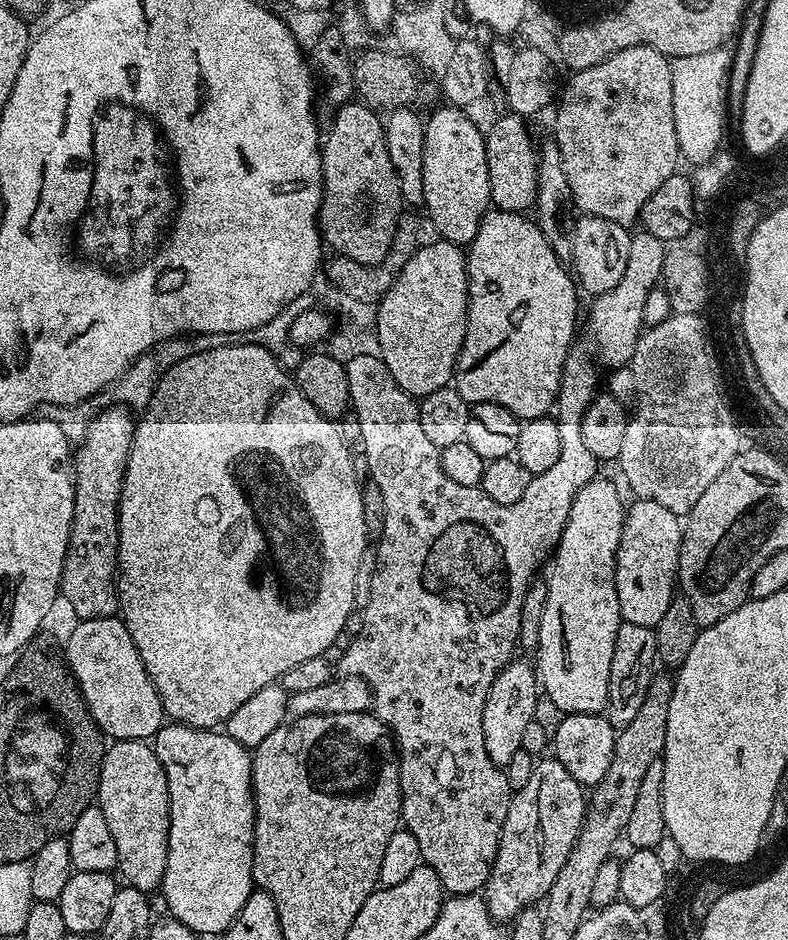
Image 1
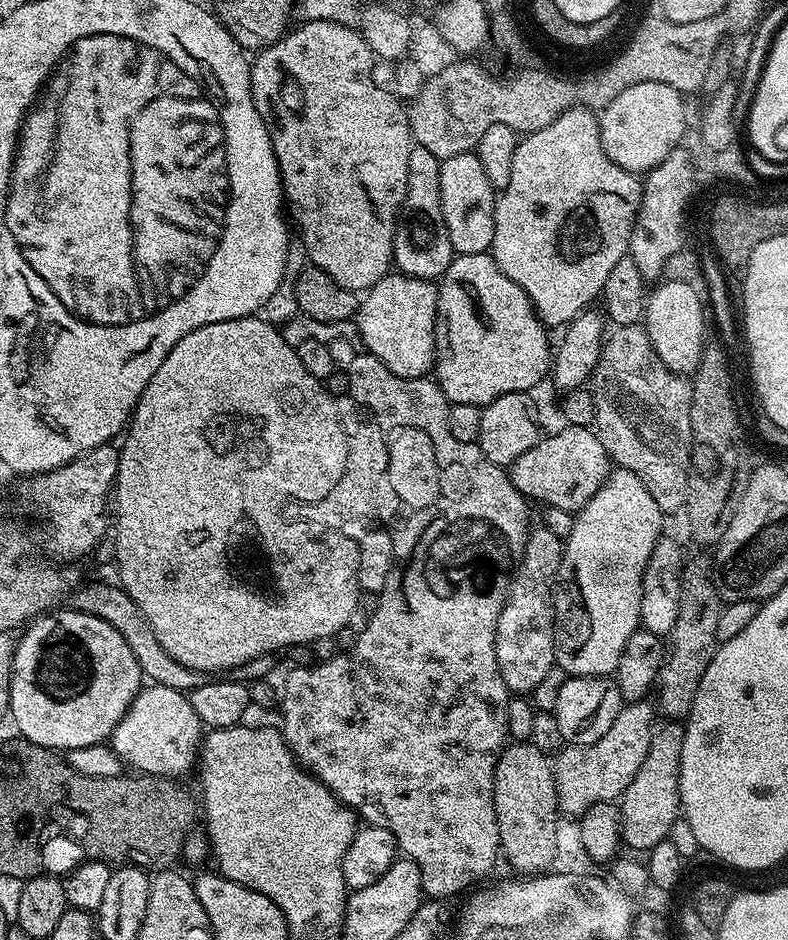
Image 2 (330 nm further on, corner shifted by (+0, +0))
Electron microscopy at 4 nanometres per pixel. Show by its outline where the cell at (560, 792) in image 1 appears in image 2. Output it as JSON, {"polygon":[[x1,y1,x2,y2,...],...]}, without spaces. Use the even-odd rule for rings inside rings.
{"polygon":[[647,699,625,703,620,709,618,718,614,718,614,726,610,726,610,730,606,730,606,734,602,734,602,738,598,738,598,742,573,746,556,756,557,766,554,769,556,799,559,811,563,815,565,812,568,816,579,818,584,815,586,810,590,810,590,806,619,801,620,797,624,795,626,786,630,786,630,782,634,782,634,774,638,774,638,766,642,766,642,762,646,762,646,754,650,750,654,731,652,719,658,716,657,709,648,703]]}

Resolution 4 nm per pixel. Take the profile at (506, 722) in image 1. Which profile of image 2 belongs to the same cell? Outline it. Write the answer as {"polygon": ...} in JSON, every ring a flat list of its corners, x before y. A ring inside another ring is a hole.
{"polygon":[[533,527,528,533,522,558,510,577,502,614,498,614,498,670,502,674,502,682,506,682,512,694,531,694,556,663,554,581,560,570,562,540,551,527,539,527]]}

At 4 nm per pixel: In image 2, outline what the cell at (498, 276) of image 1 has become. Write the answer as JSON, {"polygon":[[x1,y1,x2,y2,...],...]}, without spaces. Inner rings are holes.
{"polygon":[[488,252,457,255,440,277,438,291,434,379,449,402,483,406,494,402,502,394,531,393,532,387,543,376,549,375,554,355,553,345,548,345,549,329,540,321,526,290,522,290,518,282,506,278,496,265,496,259]]}

